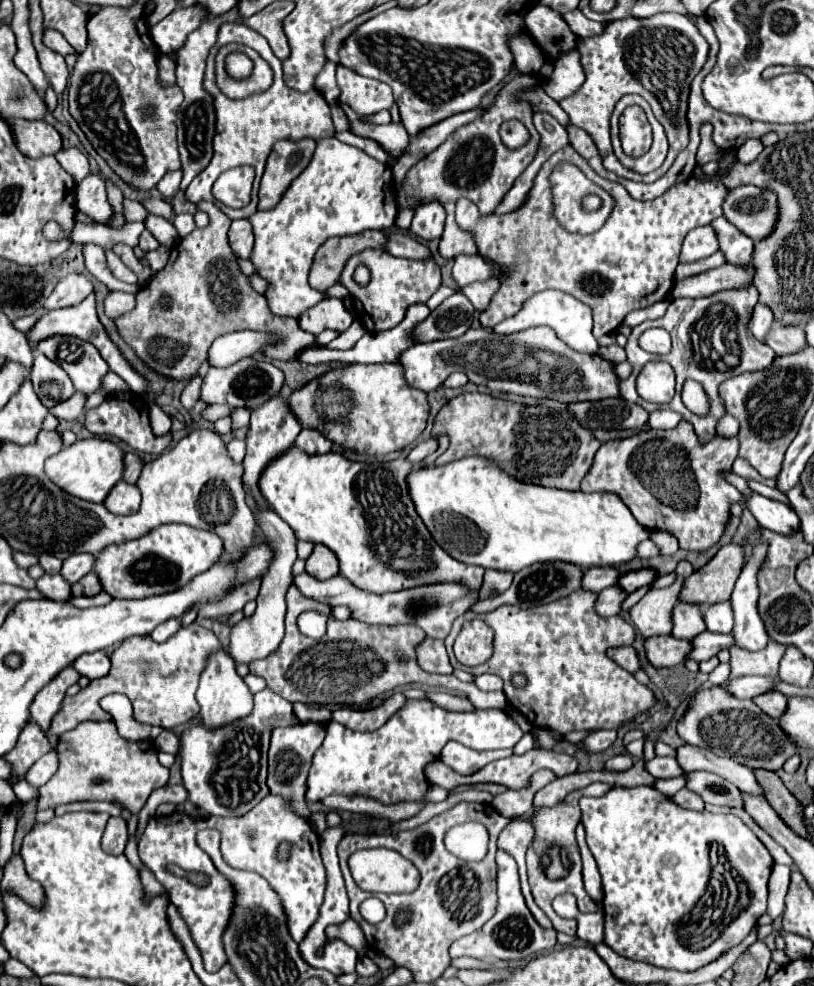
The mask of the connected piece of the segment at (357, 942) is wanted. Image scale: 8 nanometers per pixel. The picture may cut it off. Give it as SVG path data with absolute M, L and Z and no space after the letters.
M345 920L342 924L330 925L326 928L326 935L329 940L339 939L353 947L359 955L365 954L366 939L363 930L355 920Z

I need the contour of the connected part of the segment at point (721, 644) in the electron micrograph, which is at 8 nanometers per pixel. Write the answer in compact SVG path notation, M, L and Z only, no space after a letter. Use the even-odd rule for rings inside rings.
M701 632L691 642L693 642L693 650L689 652L687 658L693 658L697 662L709 660L717 656L721 650L729 650L735 644L731 634L715 634L715 632Z

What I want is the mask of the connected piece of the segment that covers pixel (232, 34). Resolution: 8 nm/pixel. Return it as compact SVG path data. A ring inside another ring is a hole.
M225 24L221 26L219 32L219 40L217 44L210 50L206 60L206 70L203 82L207 92L213 94L215 98L215 110L217 110L217 134L213 138L213 158L211 164L199 174L195 176L195 180L191 182L191 186L185 190L185 198L193 204L199 204L203 200L215 200L211 194L211 186L213 182L219 178L219 174L223 174L225 170L233 168L233 166L253 166L255 168L255 184L253 184L253 206L245 206L239 210L227 208L227 206L219 206L231 220L235 218L249 218L255 210L257 210L257 190L259 190L259 180L267 162L267 156L271 154L271 148L277 140L303 140L303 138L311 138L311 140L321 140L321 138L329 138L335 136L335 126L331 122L331 114L329 114L329 106L325 104L325 100L321 98L319 92L307 92L301 94L297 90L291 90L281 76L281 62L273 54L267 40L243 26L243 24ZM231 42L239 42L245 46L251 46L253 50L257 50L271 66L275 72L275 80L271 84L271 88L267 92L249 96L245 100L231 100L225 94L221 94L221 90L217 88L215 83L215 56L223 46L223 44L231 44Z

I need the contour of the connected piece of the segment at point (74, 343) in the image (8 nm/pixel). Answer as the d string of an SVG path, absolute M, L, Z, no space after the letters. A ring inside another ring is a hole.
M49 336L47 340L41 340L37 348L67 370L75 388L85 394L93 394L109 370L99 350L75 336Z

